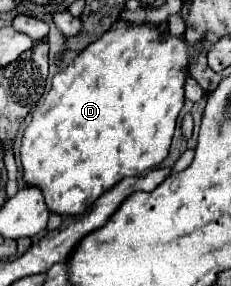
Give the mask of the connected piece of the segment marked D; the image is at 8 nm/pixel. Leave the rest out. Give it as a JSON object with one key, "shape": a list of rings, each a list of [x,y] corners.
{"shape":[[[118,19],[102,37],[78,53],[72,65],[54,75],[46,109],[40,109],[38,117],[32,117],[20,147],[24,179],[28,185],[42,189],[52,213],[84,213],[102,193],[112,189],[124,177],[150,171],[166,159],[178,113],[184,107],[188,65],[198,57],[204,43],[206,39],[202,37],[196,45],[192,45],[184,41],[184,35],[176,37],[170,29],[162,29],[162,25],[156,23],[132,23]]]}

